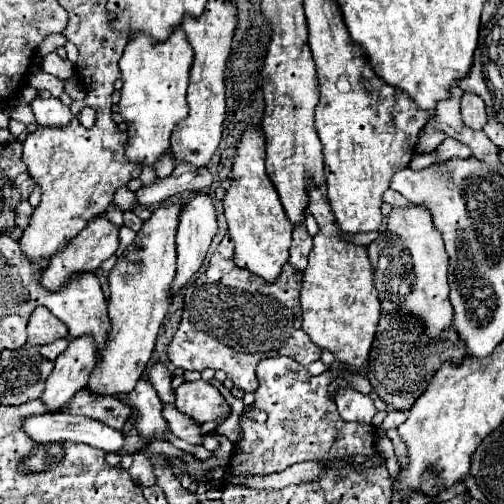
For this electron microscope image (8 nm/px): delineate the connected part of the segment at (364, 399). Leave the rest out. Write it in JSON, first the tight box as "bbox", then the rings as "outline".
{"bbox":[334,386,376,422],"outline":[[[338,386],[334,390],[334,402],[338,404],[338,412],[342,420],[348,422],[372,422],[376,414],[372,398],[356,392],[354,388]]]}

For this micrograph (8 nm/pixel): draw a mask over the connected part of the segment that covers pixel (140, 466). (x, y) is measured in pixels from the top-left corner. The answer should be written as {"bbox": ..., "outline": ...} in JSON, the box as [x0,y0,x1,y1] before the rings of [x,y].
{"bbox":[128,452,156,488],"outline":[[[134,452],[134,464],[132,464],[132,468],[130,468],[128,472],[130,472],[132,480],[134,480],[136,484],[144,486],[144,488],[156,484],[154,466],[152,466],[150,460],[148,460],[144,454],[140,454],[140,452]]]}

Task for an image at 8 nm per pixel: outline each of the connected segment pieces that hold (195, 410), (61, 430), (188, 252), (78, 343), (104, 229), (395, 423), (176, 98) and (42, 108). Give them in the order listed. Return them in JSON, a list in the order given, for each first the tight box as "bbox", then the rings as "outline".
[{"bbox":[176,380,232,424],"outline":[[[204,380],[184,382],[176,388],[176,408],[194,418],[198,424],[230,416],[232,412],[222,394]]]},{"bbox":[22,414,124,452],"outline":[[[42,414],[26,416],[22,430],[38,444],[48,442],[84,442],[94,448],[116,452],[122,448],[124,438],[118,430],[106,428],[106,424],[90,420],[86,416],[72,414]]]},{"bbox":[170,194,216,298],"outline":[[[200,194],[192,200],[186,202],[182,214],[180,214],[180,224],[178,224],[178,234],[176,234],[176,244],[178,244],[178,268],[176,268],[176,276],[174,276],[174,282],[170,284],[170,298],[174,298],[184,286],[186,282],[200,270],[206,254],[208,254],[208,248],[210,248],[210,242],[216,234],[216,214],[214,214],[214,204],[212,204],[212,198],[208,194]]]},{"bbox":[42,334,96,408],"outline":[[[84,334],[70,340],[68,348],[56,358],[54,370],[46,380],[42,402],[50,408],[60,408],[86,386],[86,380],[96,362],[96,342]]]},{"bbox":[42,216,120,290],"outline":[[[96,216],[94,220],[90,220],[90,224],[78,236],[74,236],[74,240],[70,240],[62,250],[52,254],[52,260],[48,270],[44,272],[42,284],[46,284],[46,288],[50,290],[60,290],[72,274],[94,272],[104,260],[108,260],[118,250],[118,230],[120,228],[112,224],[106,216]]]},{"bbox":[380,410,406,430],"outline":[[[388,410],[388,416],[386,416],[386,420],[384,420],[384,424],[382,424],[380,428],[382,428],[382,430],[388,430],[388,428],[398,428],[404,420],[406,420],[406,412]]]},{"bbox":[118,28,194,166],"outline":[[[176,28],[166,40],[152,40],[148,34],[138,34],[124,48],[120,58],[124,88],[118,106],[130,132],[130,144],[126,146],[126,156],[130,160],[140,160],[146,166],[154,166],[170,146],[174,126],[188,114],[186,90],[192,62],[194,50],[182,28]]]},{"bbox":[30,98,72,126],"outline":[[[36,98],[30,106],[40,126],[66,126],[72,118],[70,108],[62,104],[58,98],[48,98],[48,100]]]}]

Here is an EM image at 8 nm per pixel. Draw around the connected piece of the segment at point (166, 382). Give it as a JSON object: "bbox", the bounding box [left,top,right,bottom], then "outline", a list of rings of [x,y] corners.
{"bbox":[148,364,174,404],"outline":[[[152,364],[148,370],[148,376],[150,376],[150,382],[152,382],[154,390],[158,392],[160,400],[164,404],[174,404],[174,390],[170,386],[172,378],[170,378],[170,372],[164,368],[164,364]]]}

